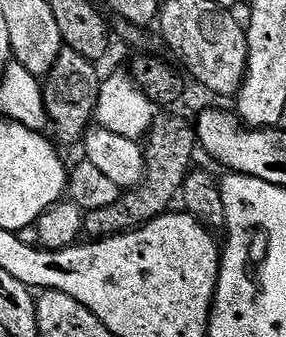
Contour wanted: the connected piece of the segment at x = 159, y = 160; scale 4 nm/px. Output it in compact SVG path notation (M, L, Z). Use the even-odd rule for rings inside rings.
M163 119L155 122L145 136L147 175L137 187L124 190L113 205L105 209L93 209L83 217L83 230L92 240L108 239L110 235L125 235L136 231L149 221L168 214L171 202L180 198L185 177L193 169L191 163L197 152L195 128L183 119Z

